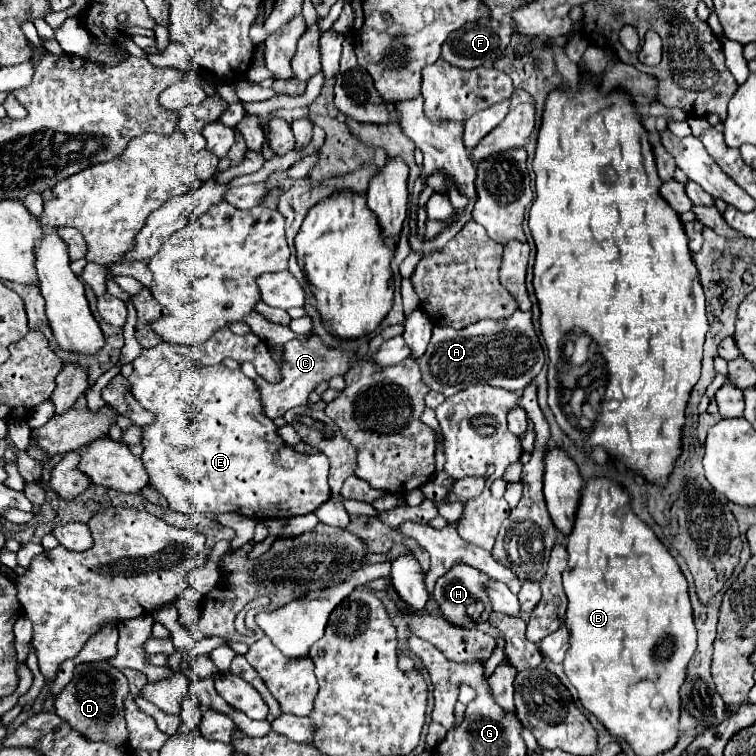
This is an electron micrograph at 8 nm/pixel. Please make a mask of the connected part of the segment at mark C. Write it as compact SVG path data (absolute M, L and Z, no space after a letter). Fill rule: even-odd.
M315 335L309 339L309 343L301 343L297 339L285 343L285 361L279 363L281 373L283 373L283 381L281 383L265 383L255 369L249 363L241 363L241 369L247 377L251 377L257 383L257 389L261 393L261 403L263 403L263 413L269 419L277 419L281 417L285 411L297 407L297 405L307 405L307 397L309 393L321 383L321 381L329 381L335 375L345 375L347 367L351 367L351 363L361 357L359 353L343 353L343 351L335 351L335 349L327 349L321 339Z

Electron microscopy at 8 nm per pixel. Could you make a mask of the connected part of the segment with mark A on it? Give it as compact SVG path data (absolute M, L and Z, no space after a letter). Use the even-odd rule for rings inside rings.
M515 311L503 321L483 319L465 329L437 325L425 355L419 359L423 383L445 397L473 385L487 383L509 391L523 391L545 363L541 343L531 323L531 311Z

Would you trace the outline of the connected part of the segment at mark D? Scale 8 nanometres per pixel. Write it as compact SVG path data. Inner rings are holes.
M107 661L81 663L75 667L75 675L69 685L55 697L55 713L65 719L73 729L81 731L93 741L111 741L115 745L127 743L127 729L123 717L123 699L129 693L125 675Z

